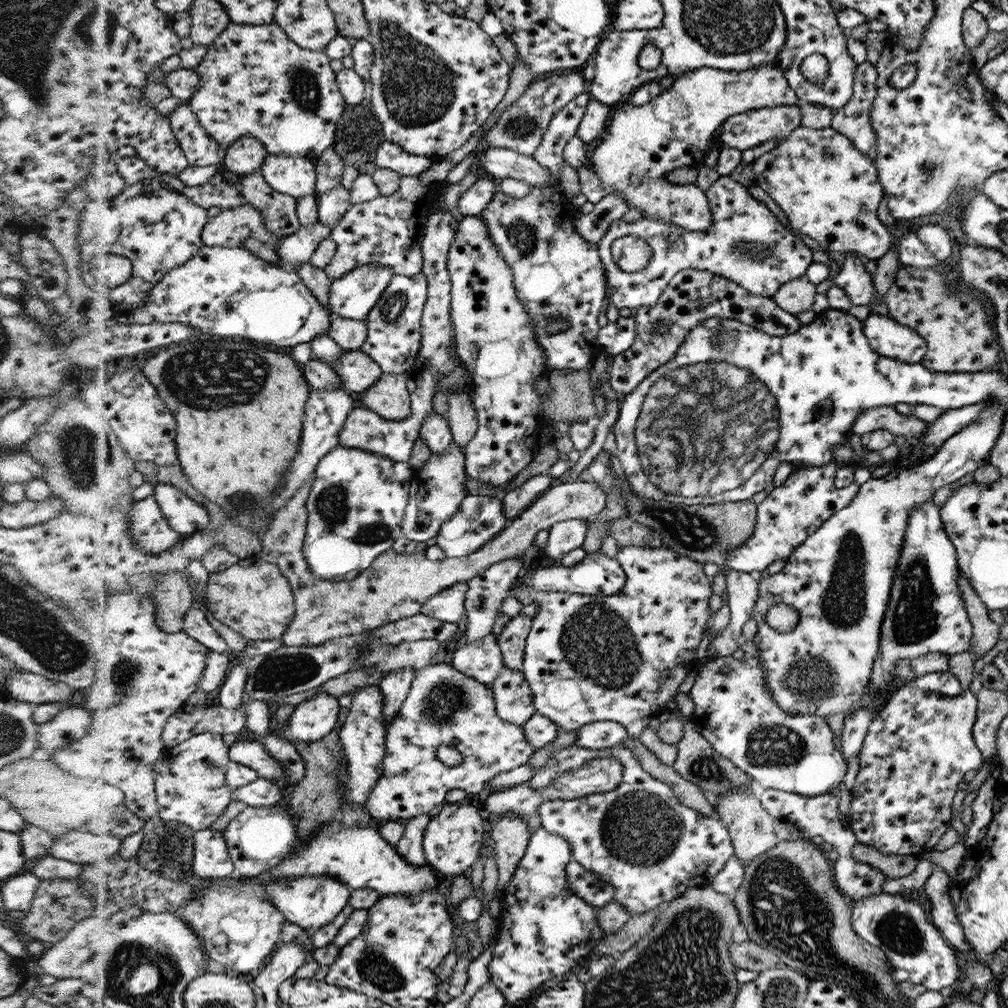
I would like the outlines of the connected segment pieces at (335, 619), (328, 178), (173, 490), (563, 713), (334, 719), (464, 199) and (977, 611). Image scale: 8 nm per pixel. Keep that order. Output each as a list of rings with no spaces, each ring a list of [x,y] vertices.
[[[315,474],[301,488],[297,496],[291,500],[291,503],[277,514],[274,522],[269,526],[268,532],[262,537],[263,550],[260,552],[261,559],[266,562],[276,563],[283,570],[283,573],[291,579],[296,593],[297,615],[295,621],[291,624],[291,628],[281,638],[286,647],[318,646],[334,638],[363,635],[379,626],[414,616],[420,613],[424,603],[431,601],[435,594],[442,593],[449,586],[470,581],[471,578],[474,578],[477,574],[481,574],[483,570],[495,565],[496,562],[517,558],[517,556],[524,554],[526,550],[533,547],[536,533],[540,532],[540,530],[550,529],[556,522],[572,518],[594,518],[599,512],[604,510],[608,493],[596,482],[574,481],[562,483],[559,481],[559,483],[554,483],[552,487],[527,507],[525,511],[511,521],[508,528],[504,529],[504,532],[498,538],[493,538],[492,542],[488,542],[487,545],[484,545],[482,549],[477,550],[475,553],[469,554],[467,557],[446,557],[442,561],[433,561],[423,552],[414,552],[406,555],[394,550],[387,550],[386,553],[380,554],[374,561],[374,564],[363,570],[360,575],[346,581],[346,586],[344,586],[344,582],[340,582],[340,592],[338,592],[336,581],[332,584],[330,579],[324,580],[324,577],[317,575],[311,569],[311,563],[305,554],[307,528],[309,525],[308,502],[311,497],[312,487],[315,485]]]
[[[333,146],[315,160],[319,171],[319,192],[332,192],[344,182],[344,159]]]
[[[161,483],[155,495],[174,530],[193,534],[210,527],[210,514],[206,507],[190,498],[185,490]]]
[[[620,546],[619,554],[615,559],[618,560],[624,569],[626,579],[622,590],[612,596],[599,597],[590,594],[572,594],[566,591],[529,591],[522,587],[518,587],[515,590],[515,597],[523,605],[530,605],[530,602],[538,605],[538,612],[531,617],[532,624],[525,642],[523,667],[521,670],[530,683],[532,693],[534,694],[535,712],[555,722],[559,726],[559,732],[572,732],[572,730],[580,729],[592,722],[614,721],[627,730],[628,736],[639,737],[640,732],[648,726],[648,722],[654,716],[660,716],[662,710],[666,711],[666,708],[669,708],[668,704],[678,694],[678,688],[680,688],[682,680],[692,670],[692,662],[696,662],[696,648],[698,648],[698,644],[702,640],[702,634],[704,634],[706,628],[709,628],[708,622],[714,616],[710,612],[710,606],[708,606],[713,586],[710,584],[710,580],[706,578],[702,566],[695,559],[686,558],[684,555],[680,555],[674,549],[668,549],[666,546],[660,548]]]
[[[322,692],[313,696],[312,700],[299,704],[297,712],[292,715],[292,718],[284,726],[280,724],[276,731],[292,743],[299,740],[318,742],[334,732],[334,728],[340,722],[340,710],[342,710],[342,706],[340,706],[338,697]]]
[[[480,179],[460,195],[458,208],[463,216],[480,215],[499,191],[496,179]]]
[[[959,573],[959,587],[966,604],[968,618],[973,626],[970,651],[979,659],[986,656],[999,640],[1001,628],[988,617],[988,608],[973,589],[970,581]]]

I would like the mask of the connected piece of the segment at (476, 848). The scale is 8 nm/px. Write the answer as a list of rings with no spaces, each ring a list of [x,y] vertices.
[[[457,803],[447,804],[438,816],[428,822],[424,830],[422,849],[426,855],[427,865],[438,870],[444,878],[451,879],[462,875],[462,872],[466,872],[474,864],[482,846],[482,836],[484,828],[478,808]]]

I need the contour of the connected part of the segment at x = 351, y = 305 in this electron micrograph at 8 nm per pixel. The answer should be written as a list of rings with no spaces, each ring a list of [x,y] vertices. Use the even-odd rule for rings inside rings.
[[[365,264],[333,281],[332,310],[350,320],[365,321],[394,276],[390,266]]]

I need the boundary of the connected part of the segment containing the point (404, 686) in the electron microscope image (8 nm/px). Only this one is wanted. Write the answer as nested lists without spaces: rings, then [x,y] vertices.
[[[400,668],[385,675],[378,685],[385,695],[384,721],[386,727],[400,712],[402,703],[407,699],[408,691],[411,689],[414,675],[414,668]]]

